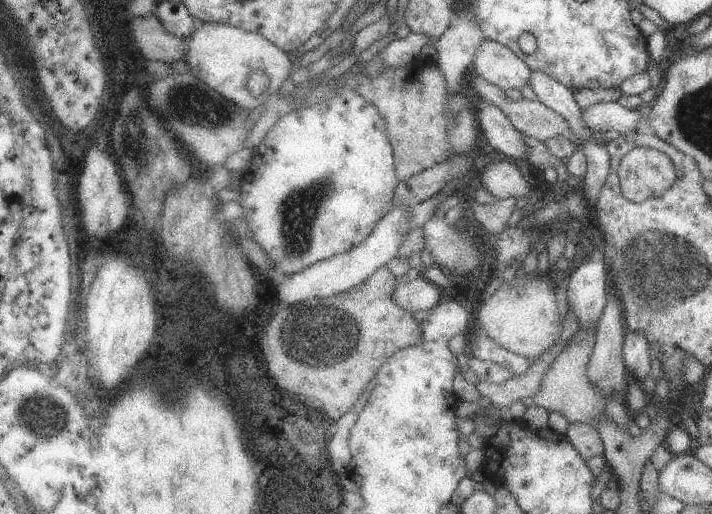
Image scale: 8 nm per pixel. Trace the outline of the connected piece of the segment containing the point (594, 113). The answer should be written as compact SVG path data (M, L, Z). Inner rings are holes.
M617 100L591 104L581 109L580 118L584 126L592 132L617 130L621 135L636 130L636 125L644 114L640 108L623 107Z

